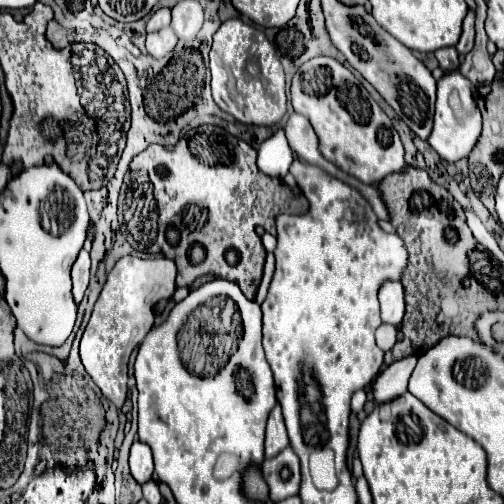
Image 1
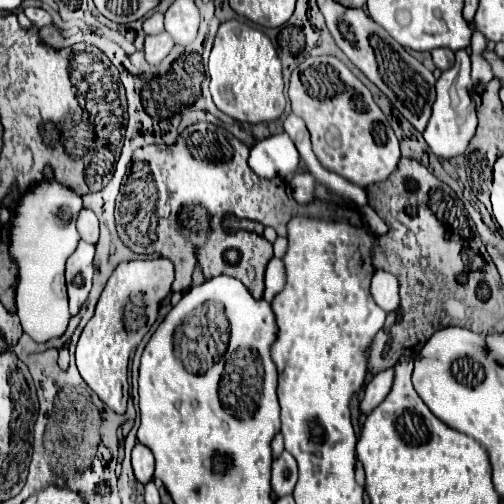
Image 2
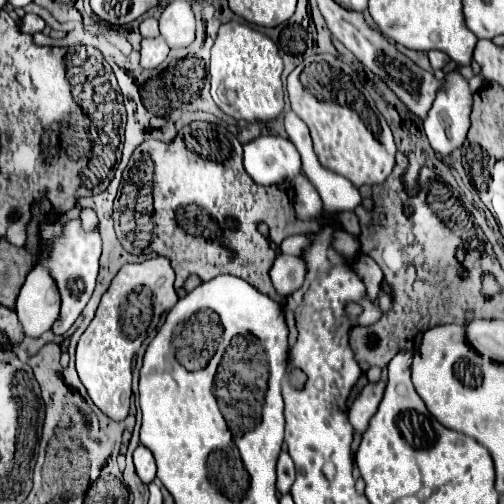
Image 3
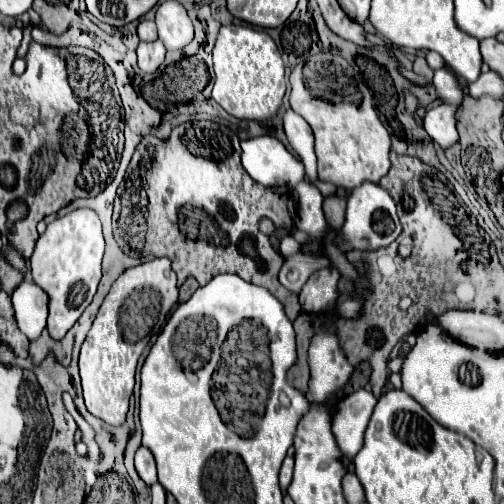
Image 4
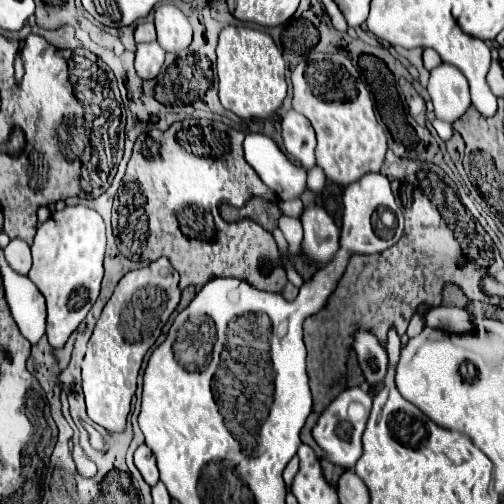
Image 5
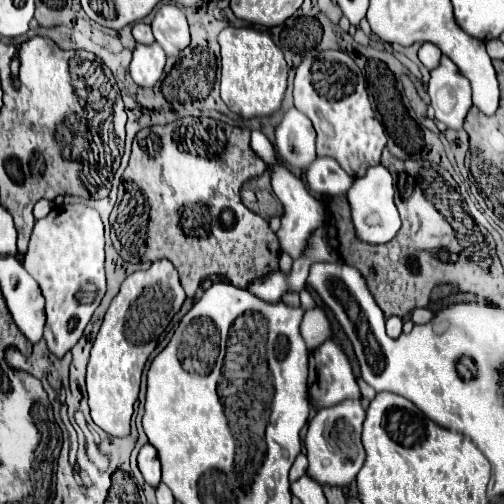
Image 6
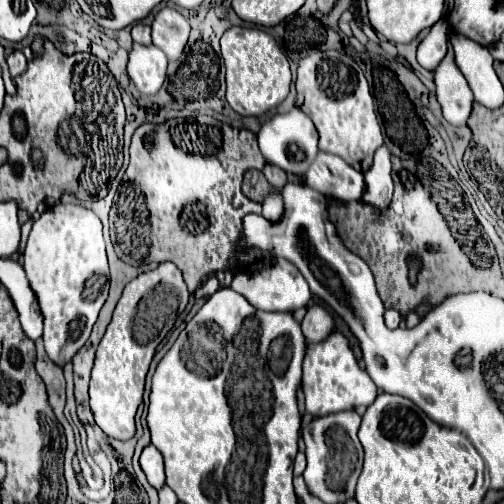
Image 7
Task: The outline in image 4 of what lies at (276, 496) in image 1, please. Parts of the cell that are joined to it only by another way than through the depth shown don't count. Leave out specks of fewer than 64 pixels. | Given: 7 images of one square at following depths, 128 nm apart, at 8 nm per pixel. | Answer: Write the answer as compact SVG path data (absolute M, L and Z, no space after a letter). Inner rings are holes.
M288 454L282 462L282 468L280 468L280 488L286 490L292 482L292 466L294 466L294 458Z

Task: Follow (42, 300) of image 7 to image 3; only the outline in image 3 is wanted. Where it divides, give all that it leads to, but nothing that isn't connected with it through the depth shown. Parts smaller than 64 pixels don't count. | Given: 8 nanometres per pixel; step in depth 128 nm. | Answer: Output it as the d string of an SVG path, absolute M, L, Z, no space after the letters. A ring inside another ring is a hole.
M68 220L64 224L64 238L56 240L50 246L50 260L46 258L46 266L50 266L50 274L56 280L56 286L62 296L62 310L60 310L60 320L54 324L52 332L54 334L64 334L74 320L80 316L84 310L86 302L90 300L98 276L98 258L100 258L100 234L98 232L86 232L80 226L80 220Z

